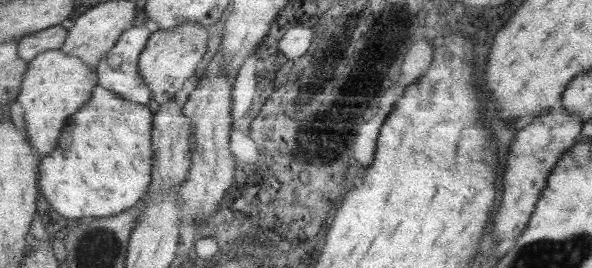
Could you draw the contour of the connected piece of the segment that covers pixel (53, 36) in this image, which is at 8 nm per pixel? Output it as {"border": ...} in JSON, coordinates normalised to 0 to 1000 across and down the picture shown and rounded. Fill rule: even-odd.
{"border":[[[93,97],[32,146],[34,209],[54,231],[68,198],[83,187],[103,187],[111,164],[118,108]]]}

